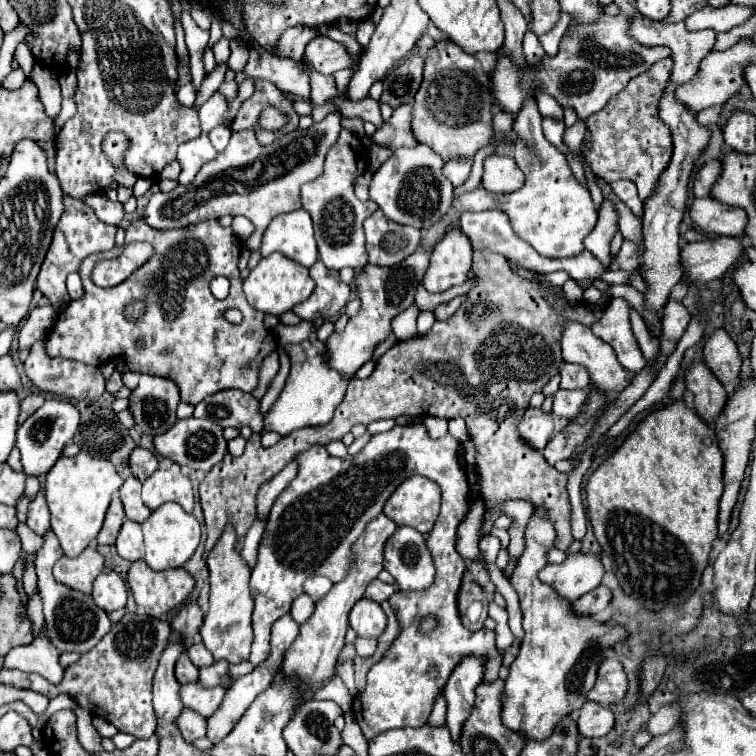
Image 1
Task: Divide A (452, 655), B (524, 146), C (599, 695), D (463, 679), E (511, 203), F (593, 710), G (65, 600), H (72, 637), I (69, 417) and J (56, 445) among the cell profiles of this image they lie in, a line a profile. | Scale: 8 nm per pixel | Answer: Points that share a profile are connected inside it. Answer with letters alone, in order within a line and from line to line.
A
B E
C
D
F
G H
I J

